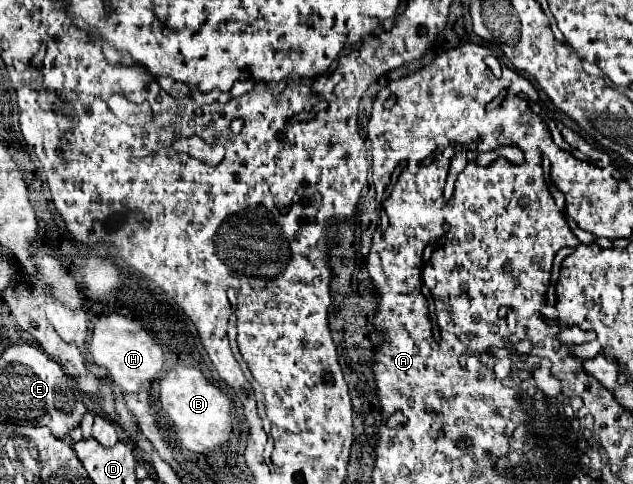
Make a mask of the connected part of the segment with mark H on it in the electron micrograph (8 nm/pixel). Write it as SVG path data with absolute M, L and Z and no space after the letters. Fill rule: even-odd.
M107 314L97 318L91 338L87 342L87 350L91 354L93 364L105 368L113 384L119 386L123 392L139 392L139 388L157 378L163 368L161 346L155 344L153 338L135 320L125 318L121 314Z

